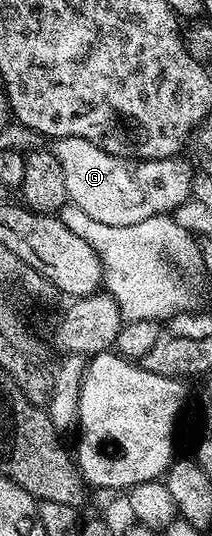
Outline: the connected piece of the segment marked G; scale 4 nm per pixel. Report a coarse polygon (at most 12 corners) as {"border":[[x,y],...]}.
{"border":[[59,137],[67,199],[108,226],[189,199],[183,155],[127,159]]}

